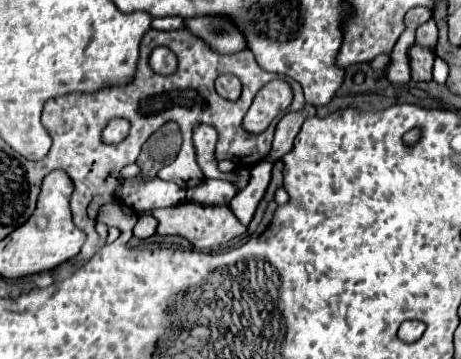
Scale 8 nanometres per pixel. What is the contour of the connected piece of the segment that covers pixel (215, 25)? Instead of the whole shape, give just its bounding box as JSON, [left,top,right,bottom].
[187,18,245,54]

